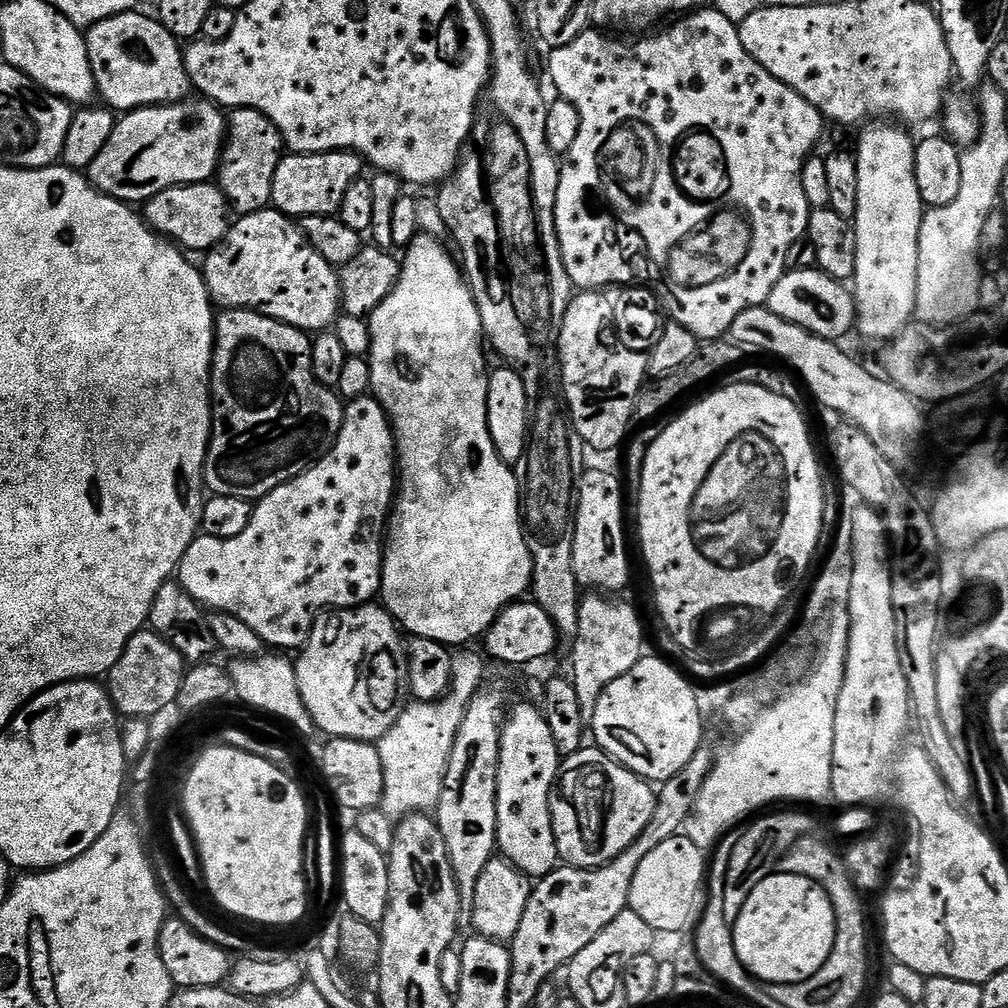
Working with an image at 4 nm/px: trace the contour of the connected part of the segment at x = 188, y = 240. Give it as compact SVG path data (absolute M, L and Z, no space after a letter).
M216 182L179 184L162 190L143 205L142 215L154 231L173 242L178 242L179 247L189 253L211 252L222 242L230 227L230 205L224 197L224 191Z

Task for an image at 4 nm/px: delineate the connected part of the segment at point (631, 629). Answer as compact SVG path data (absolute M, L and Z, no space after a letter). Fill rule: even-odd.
M588 594L580 601L578 634L572 644L572 672L570 679L578 690L578 706L586 722L594 718L598 698L614 678L629 672L645 655L644 624L632 604L611 604L604 594Z

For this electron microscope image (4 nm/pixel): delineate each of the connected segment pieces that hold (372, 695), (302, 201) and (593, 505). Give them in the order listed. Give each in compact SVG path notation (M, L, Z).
M376 602L333 611L312 625L306 643L297 655L301 656L295 657L294 663L302 702L306 710L310 710L317 729L325 732L325 737L379 742L386 730L398 722L401 710L406 707L405 701L400 701L402 661L406 656L406 640L404 644L403 638L397 621L392 619L387 608Z
M309 152L288 154L274 170L274 190L271 207L285 216L303 218L306 216L334 216L339 213L342 198L366 168L365 161L351 152Z
M585 471L584 477L580 479L578 499L576 502L576 533L574 534L574 570L576 571L576 583L588 590L599 590L604 594L620 592L628 584L628 548L624 545L624 500L620 497L620 480L611 476L608 472Z

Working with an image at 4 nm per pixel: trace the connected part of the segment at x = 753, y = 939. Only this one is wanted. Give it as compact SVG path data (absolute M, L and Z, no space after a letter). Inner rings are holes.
M777 870L771 876L762 878L762 882L758 882L758 886L750 890L750 898L746 898L746 906L742 906L731 930L733 944L741 963L757 981L773 986L797 984L800 980L815 976L818 970L822 970L822 962L830 958L830 950L838 943L836 910L832 900L822 885L811 880L809 876L801 876L796 870Z

